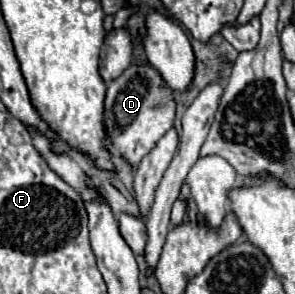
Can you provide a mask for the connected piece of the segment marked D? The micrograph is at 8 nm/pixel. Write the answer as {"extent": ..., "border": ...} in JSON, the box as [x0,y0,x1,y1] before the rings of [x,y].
{"extent":[105,63,177,165],"border":[[[131,63],[115,81],[107,87],[105,97],[105,123],[107,123],[107,145],[127,157],[129,163],[137,165],[155,147],[167,129],[175,121],[177,97],[171,87],[165,85],[161,73],[151,63]]]}

